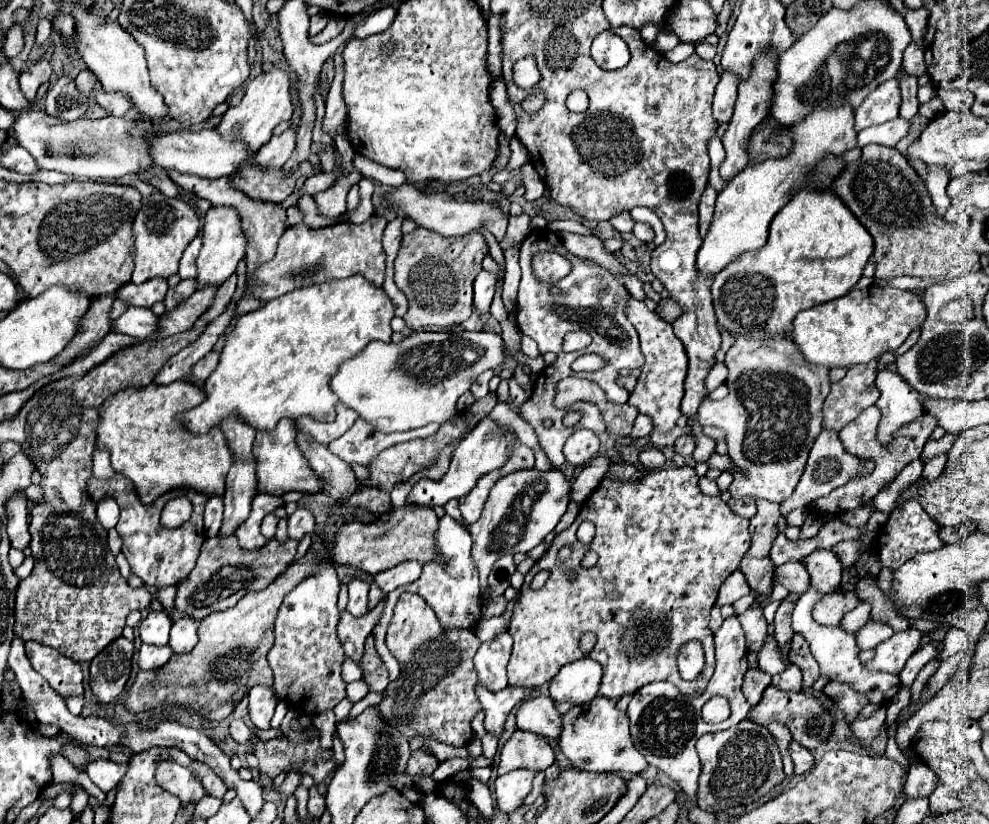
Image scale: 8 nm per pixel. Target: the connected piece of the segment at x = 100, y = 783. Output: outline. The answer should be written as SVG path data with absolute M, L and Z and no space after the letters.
M95 760L93 764L89 764L87 774L93 784L108 792L119 784L121 776L127 772L127 766L129 764L117 764L113 760Z

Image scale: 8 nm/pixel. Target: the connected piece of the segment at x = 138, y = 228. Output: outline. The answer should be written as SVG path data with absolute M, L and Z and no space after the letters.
M153 192L149 196L143 196L141 200L143 204L137 210L137 218L133 218L133 284L141 284L153 276L169 278L171 274L177 274L181 252L199 232L199 218L185 200L167 198L161 192Z

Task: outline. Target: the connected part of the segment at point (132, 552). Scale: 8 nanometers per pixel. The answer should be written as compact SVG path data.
M117 476L109 482L91 478L87 488L89 488L89 494L95 502L99 502L103 498L103 494L113 494L113 498L117 500L117 504L121 508L121 520L115 526L115 530L119 532L119 536L123 540L123 554L129 560L133 574L139 576L147 586L155 586L155 588L175 586L183 576L187 576L195 568L201 544L205 540L203 510L205 510L205 504L209 500L205 494L191 490L191 502L193 502L191 520L177 530L167 530L159 524L159 514L161 514L167 500L163 500L163 504L149 504L149 506L141 504L133 484L127 478L123 478L121 482L117 480Z

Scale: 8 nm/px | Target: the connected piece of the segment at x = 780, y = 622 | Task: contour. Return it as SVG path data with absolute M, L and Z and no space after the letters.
M783 600L777 614L775 614L775 638L777 644L783 652L783 657L788 661L788 653L790 648L791 636L793 636L793 628L791 628L791 612L793 612L795 604Z

